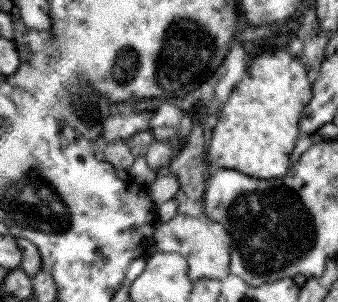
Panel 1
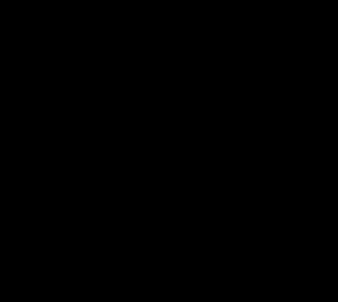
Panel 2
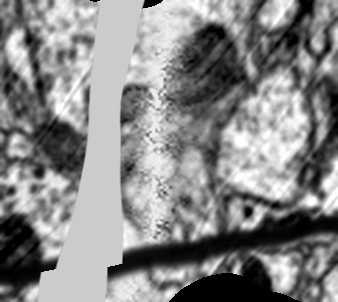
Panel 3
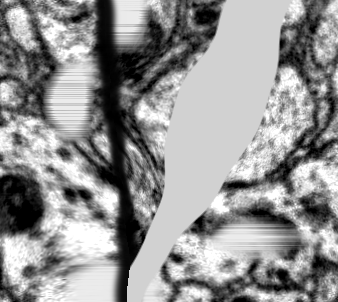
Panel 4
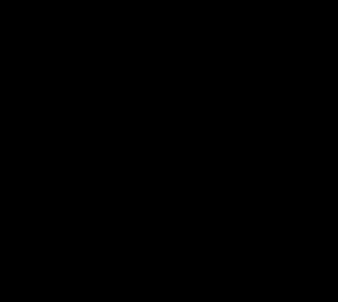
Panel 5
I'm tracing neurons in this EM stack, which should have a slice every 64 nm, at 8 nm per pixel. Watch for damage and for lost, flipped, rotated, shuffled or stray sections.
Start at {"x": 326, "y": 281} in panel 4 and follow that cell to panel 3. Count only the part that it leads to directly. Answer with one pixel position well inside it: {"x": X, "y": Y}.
{"x": 319, "y": 264}

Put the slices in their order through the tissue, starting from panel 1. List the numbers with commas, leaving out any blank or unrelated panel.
1, 3, 4

